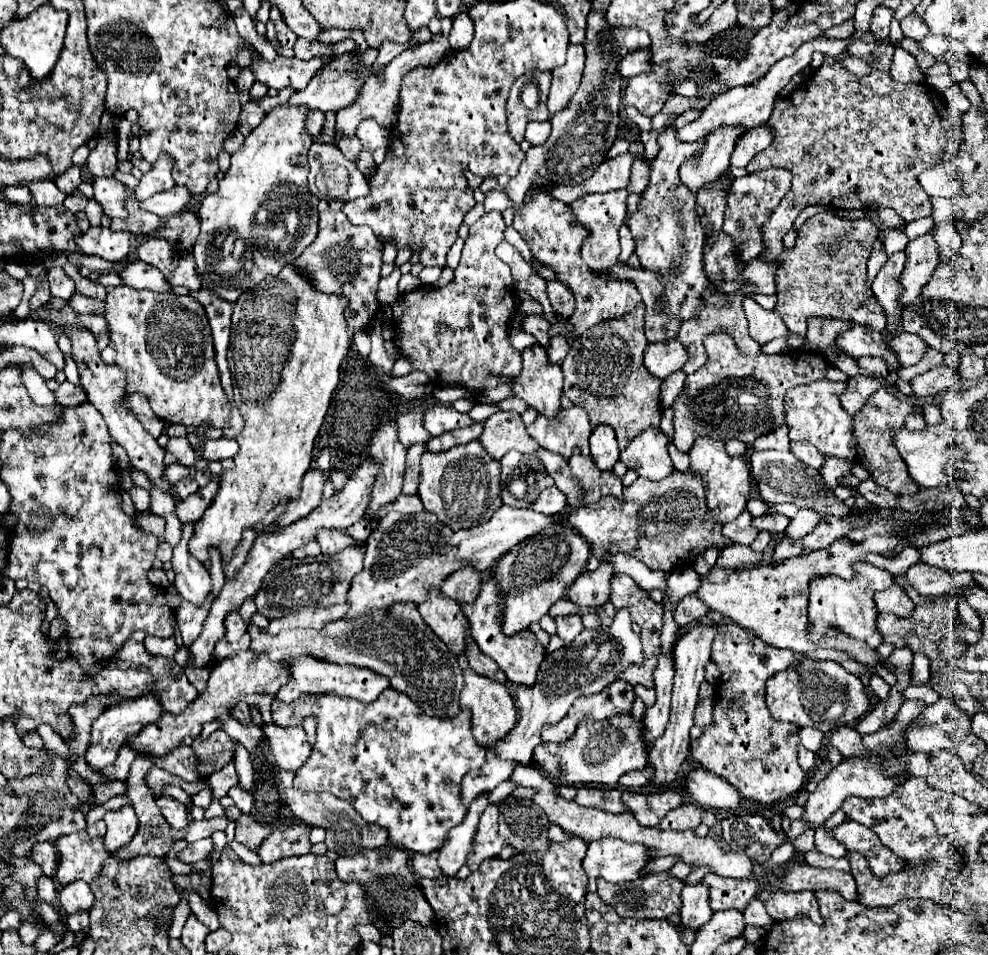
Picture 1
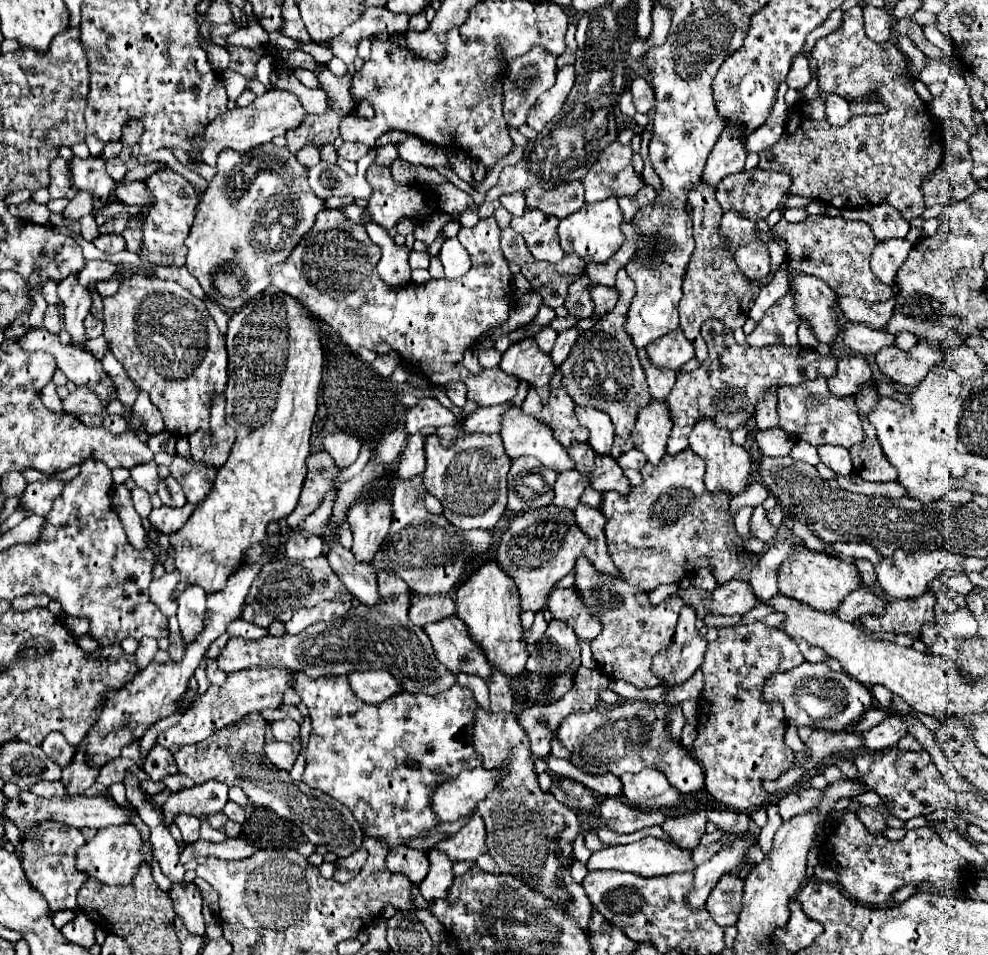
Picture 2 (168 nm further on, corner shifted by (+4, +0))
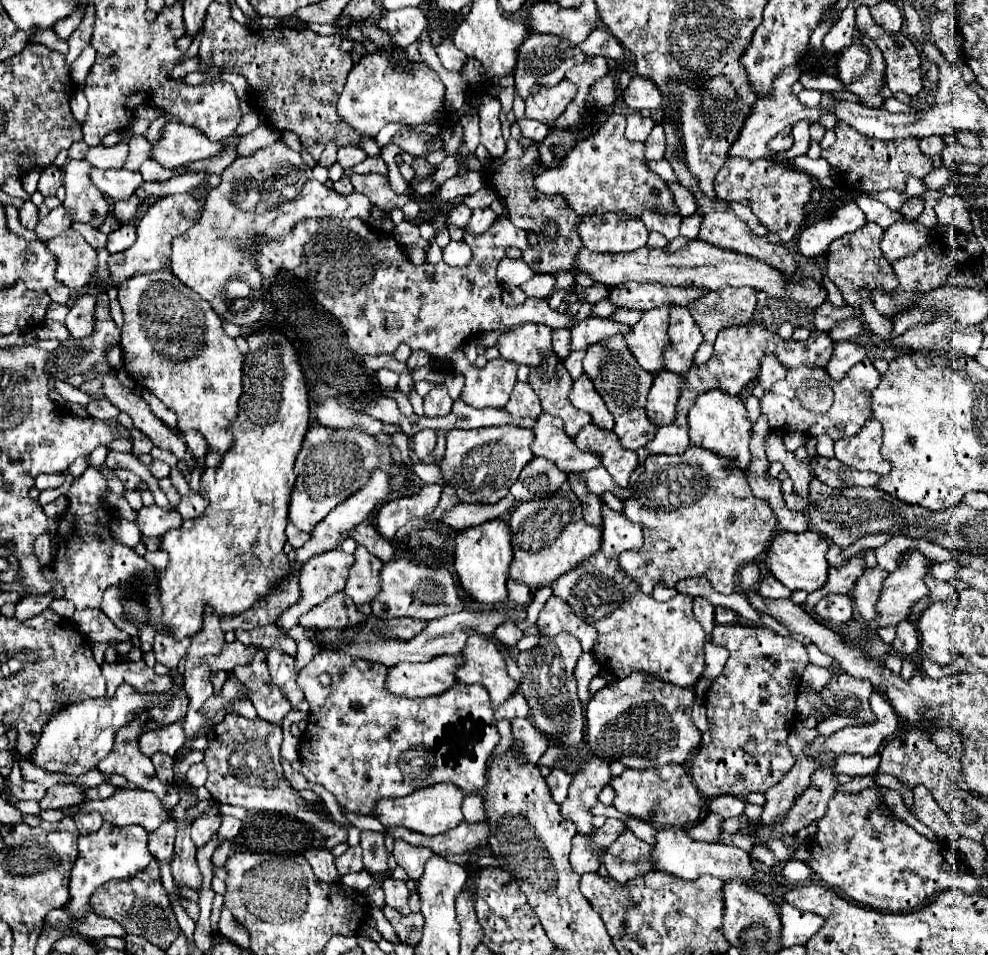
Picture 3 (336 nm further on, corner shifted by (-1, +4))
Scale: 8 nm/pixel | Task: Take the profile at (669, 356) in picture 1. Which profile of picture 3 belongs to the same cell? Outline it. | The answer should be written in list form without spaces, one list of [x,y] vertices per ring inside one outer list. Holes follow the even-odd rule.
[[[670,308],[670,326],[668,326],[670,346],[664,352],[664,364],[676,374],[690,370],[694,354],[702,344],[702,332],[694,324],[686,308]]]

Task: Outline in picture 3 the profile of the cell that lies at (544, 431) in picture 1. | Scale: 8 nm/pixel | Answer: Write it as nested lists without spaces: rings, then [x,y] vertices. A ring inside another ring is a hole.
[[[558,360],[556,372],[550,380],[546,380],[542,376],[542,370],[536,372],[536,368],[530,368],[528,382],[530,382],[532,390],[538,394],[544,412],[564,420],[564,430],[570,438],[574,438],[580,432],[580,428],[584,428],[586,424],[592,422],[586,412],[576,410],[568,400],[568,392],[572,388],[572,378],[570,378],[568,370],[564,368],[564,360]]]

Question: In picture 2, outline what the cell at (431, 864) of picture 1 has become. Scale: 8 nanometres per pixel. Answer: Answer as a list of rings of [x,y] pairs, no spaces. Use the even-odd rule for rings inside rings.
[[[399,846],[399,848],[389,852],[387,868],[391,872],[407,876],[413,884],[419,884],[419,882],[425,880],[431,864],[427,860],[427,852],[415,850],[415,848],[407,848],[407,846]]]

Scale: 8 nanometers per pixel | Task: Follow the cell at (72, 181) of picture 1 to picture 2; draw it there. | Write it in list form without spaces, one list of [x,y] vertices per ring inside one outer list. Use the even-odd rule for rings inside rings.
[[[61,156],[55,158],[51,162],[51,184],[49,184],[49,192],[51,192],[51,198],[63,198],[69,188],[71,188],[71,176],[69,176],[69,162],[63,160]]]

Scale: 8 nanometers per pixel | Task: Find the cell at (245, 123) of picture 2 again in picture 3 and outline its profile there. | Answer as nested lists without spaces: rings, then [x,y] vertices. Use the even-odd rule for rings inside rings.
[[[166,124],[162,128],[162,136],[152,144],[150,160],[156,160],[160,166],[174,170],[186,162],[196,162],[202,158],[210,158],[220,152],[228,142],[234,146],[240,138],[230,136],[222,142],[210,142],[200,130],[186,124]]]

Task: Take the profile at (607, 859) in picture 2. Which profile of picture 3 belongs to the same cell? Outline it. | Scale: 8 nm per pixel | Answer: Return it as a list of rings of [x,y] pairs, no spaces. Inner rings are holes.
[[[660,828],[656,834],[656,846],[652,848],[652,858],[656,860],[656,870],[664,870],[672,876],[678,878],[686,878],[686,880],[694,880],[696,876],[716,876],[722,882],[740,878],[742,882],[754,882],[760,884],[756,880],[756,870],[750,864],[750,856],[748,852],[736,848],[736,846],[726,846],[726,844],[708,844],[708,842],[698,842],[692,840],[686,830],[682,828]]]

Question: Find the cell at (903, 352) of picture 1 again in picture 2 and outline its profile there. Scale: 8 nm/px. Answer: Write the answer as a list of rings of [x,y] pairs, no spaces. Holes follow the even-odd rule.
[[[845,324],[841,332],[845,344],[855,354],[875,354],[881,348],[889,348],[895,344],[895,336],[887,330],[871,330],[865,324]]]

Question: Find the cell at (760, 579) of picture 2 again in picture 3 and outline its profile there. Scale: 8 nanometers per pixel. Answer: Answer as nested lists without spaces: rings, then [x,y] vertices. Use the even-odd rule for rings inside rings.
[[[768,572],[768,574],[762,578],[760,586],[758,586],[758,594],[760,594],[762,598],[770,598],[770,600],[780,600],[780,598],[788,600],[792,592],[790,592],[788,588],[784,588],[780,582],[776,582],[776,580],[770,576],[770,572]]]

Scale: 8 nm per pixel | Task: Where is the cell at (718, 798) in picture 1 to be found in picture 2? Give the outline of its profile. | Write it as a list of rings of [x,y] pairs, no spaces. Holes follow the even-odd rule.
[[[599,702],[587,714],[569,714],[559,728],[557,738],[571,752],[571,764],[589,774],[621,776],[625,772],[637,774],[647,766],[657,766],[681,794],[699,794],[703,792],[703,768],[699,768],[691,754],[669,736],[665,726],[667,712],[669,706],[663,702]]]

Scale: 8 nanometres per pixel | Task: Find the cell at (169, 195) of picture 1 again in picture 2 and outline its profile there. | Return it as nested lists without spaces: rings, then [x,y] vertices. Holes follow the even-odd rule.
[[[133,182],[133,184],[117,184],[115,188],[117,200],[121,200],[127,206],[151,206],[151,194],[147,192],[147,186],[143,182]]]

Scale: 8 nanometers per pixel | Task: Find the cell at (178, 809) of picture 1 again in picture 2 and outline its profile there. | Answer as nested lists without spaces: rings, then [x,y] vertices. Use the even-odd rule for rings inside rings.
[[[175,816],[175,824],[179,826],[183,840],[195,842],[199,838],[199,820],[195,816]]]

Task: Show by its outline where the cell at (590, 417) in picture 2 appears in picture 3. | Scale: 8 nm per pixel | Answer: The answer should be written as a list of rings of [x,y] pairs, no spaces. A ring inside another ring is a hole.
[[[582,374],[578,380],[574,380],[572,390],[570,390],[570,402],[588,412],[592,416],[592,422],[604,430],[612,430],[614,428],[614,420],[612,414],[608,412],[604,400],[600,398],[600,394],[594,390],[592,380],[588,380],[586,374]]]

